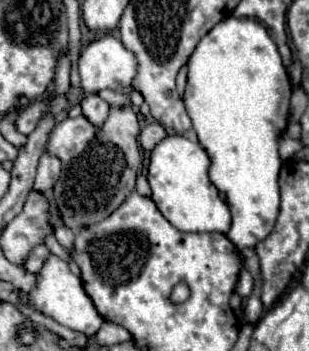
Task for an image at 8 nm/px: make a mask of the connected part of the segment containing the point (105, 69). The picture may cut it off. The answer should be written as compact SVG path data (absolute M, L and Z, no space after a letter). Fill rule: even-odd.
M107 34L103 38L93 40L87 48L81 50L79 74L81 74L81 86L83 86L85 92L95 94L103 88L109 88L109 90L115 90L115 92L131 94L135 90L133 78L137 74L137 60L135 60L133 52L127 50L119 38L115 38L113 34Z

